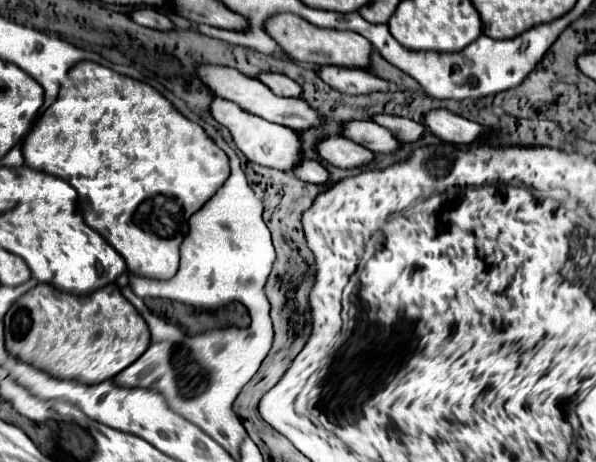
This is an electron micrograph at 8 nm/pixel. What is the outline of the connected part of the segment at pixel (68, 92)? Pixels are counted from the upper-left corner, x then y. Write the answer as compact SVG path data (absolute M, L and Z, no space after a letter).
M80 61L66 73L58 99L36 119L22 153L28 167L68 181L80 193L84 221L124 257L128 271L130 261L176 271L178 245L188 233L190 213L196 213L230 175L226 153L198 123L178 113L150 85L92 61Z

